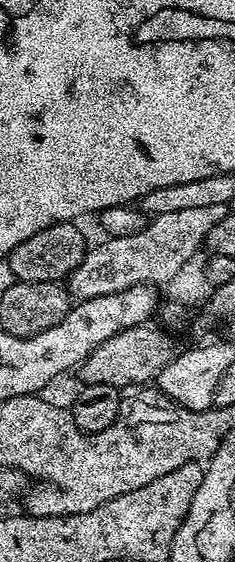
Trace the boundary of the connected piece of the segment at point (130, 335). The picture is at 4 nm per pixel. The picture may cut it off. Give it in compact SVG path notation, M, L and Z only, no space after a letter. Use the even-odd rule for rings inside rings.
M154 324L138 325L132 329L113 335L113 339L105 339L101 347L97 347L78 366L77 373L88 385L112 385L123 391L126 385L143 385L146 381L154 382L160 371L175 356L176 346L171 346L171 337L162 328L154 329Z

